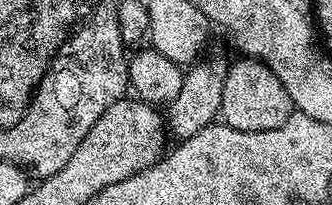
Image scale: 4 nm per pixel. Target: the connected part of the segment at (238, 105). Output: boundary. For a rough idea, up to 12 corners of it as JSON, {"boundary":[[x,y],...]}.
{"boundary":[[237,58],[220,119],[244,132],[275,130],[294,111],[261,60]]}

